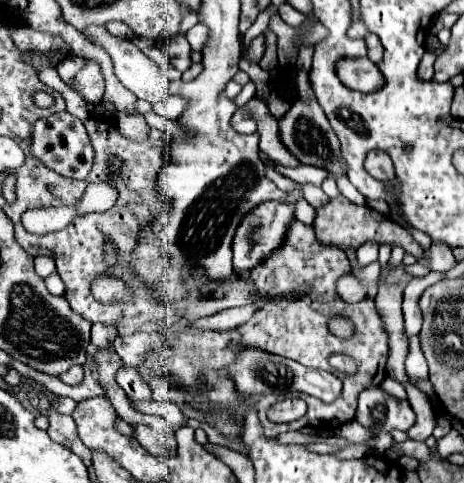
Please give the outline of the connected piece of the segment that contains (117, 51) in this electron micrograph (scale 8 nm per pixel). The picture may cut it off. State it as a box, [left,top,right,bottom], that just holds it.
[89,27,173,105]

